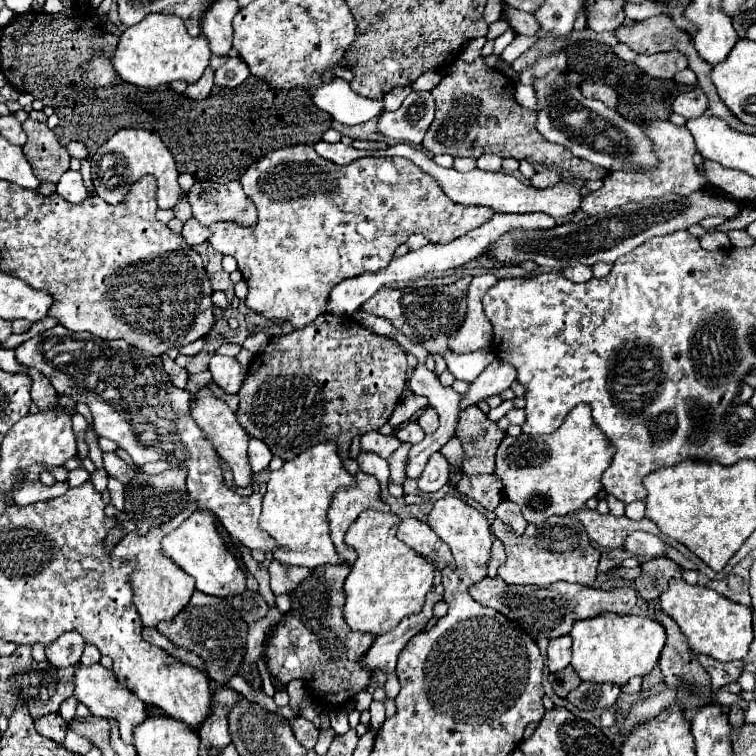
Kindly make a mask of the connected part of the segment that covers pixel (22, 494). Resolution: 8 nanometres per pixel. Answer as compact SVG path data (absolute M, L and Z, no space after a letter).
M26 483L22 485L16 493L14 493L14 501L18 505L28 505L28 503L36 503L36 501L44 501L44 499L52 499L52 497L62 497L68 491L68 483L56 483L54 487L46 487L42 483Z

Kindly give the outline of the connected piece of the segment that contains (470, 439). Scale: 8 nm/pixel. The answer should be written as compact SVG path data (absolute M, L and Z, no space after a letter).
M470 405L460 413L456 437L464 447L464 473L494 473L494 453L504 439L504 433L476 405Z

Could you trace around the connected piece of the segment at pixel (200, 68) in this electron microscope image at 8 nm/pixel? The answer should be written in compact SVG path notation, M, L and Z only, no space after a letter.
M150 13L120 35L112 65L126 83L154 89L178 79L184 79L188 83L198 81L210 63L210 55L212 51L208 47L208 39L202 35L190 37L180 17Z

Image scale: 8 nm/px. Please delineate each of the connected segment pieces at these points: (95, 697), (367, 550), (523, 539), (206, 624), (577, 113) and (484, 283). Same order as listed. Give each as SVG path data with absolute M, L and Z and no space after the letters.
M76 663L74 665L74 697L78 701L82 701L84 705L90 707L90 711L98 717L114 717L120 725L120 735L124 743L132 743L132 731L138 723L142 723L146 719L146 711L144 711L144 703L132 695L128 689L122 689L114 677L112 671L106 671L100 663L94 665L82 665Z
M364 511L346 533L346 545L358 553L358 559L356 559L354 567L350 569L350 575L346 577L346 583L344 583L344 597L346 597L344 619L352 631L372 633L372 635L382 635L382 633L392 631L406 615L420 613L420 609L426 601L426 593L432 589L434 567L430 563L426 563L408 545L398 541L396 521L398 521L398 517L394 513Z
M572 515L564 517L550 517L544 525L528 525L524 535L514 535L510 525L494 519L492 533L504 543L506 547L506 563L498 569L498 577L506 583L520 583L520 585L536 585L548 587L556 581L578 583L578 585L592 585L596 581L600 551L592 547L584 527Z
M194 591L188 607L180 615L176 615L172 621L160 623L158 631L164 633L174 645L194 651L206 661L206 675L214 679L216 683L226 685L226 681L232 675L240 673L240 661L246 651L246 631L248 625L242 621L242 617L226 603L226 599L212 597L200 591Z
M550 73L546 79L536 81L534 89L536 89L536 97L538 97L538 107L540 107L536 127L548 141L564 145L576 157L592 161L594 165L600 165L600 167L604 167L608 171L632 169L636 165L640 165L640 167L654 167L656 165L656 155L652 153L652 143L650 143L648 137L644 137L642 127L626 121L622 115L618 115L616 111L606 107L602 101L584 99L578 87L570 87L566 83L566 73Z
M490 273L478 275L472 279L468 297L466 297L466 301L468 301L466 319L464 319L462 327L458 329L458 333L450 339L450 349L454 353L470 353L470 351L492 345L492 325L484 317L482 295L486 293L488 287L496 285L496 281L498 281L498 277L494 277Z

